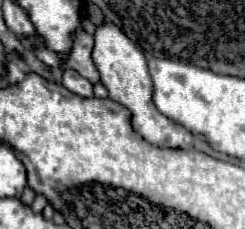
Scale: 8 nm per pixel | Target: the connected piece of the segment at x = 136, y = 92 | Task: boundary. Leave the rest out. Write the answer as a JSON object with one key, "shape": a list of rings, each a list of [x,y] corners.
{"shape":[[[102,22],[100,26],[96,26],[92,60],[94,60],[94,66],[100,72],[100,82],[110,92],[110,98],[120,102],[122,106],[126,106],[130,110],[132,126],[138,130],[138,134],[142,134],[142,138],[146,138],[148,142],[158,144],[158,146],[192,148],[192,138],[194,136],[186,128],[182,128],[180,124],[166,118],[154,106],[154,102],[152,102],[152,80],[150,80],[150,74],[148,74],[146,58],[144,58],[142,50],[136,48],[130,42],[130,38],[126,38],[126,34],[118,26],[114,26],[110,22]]]}

